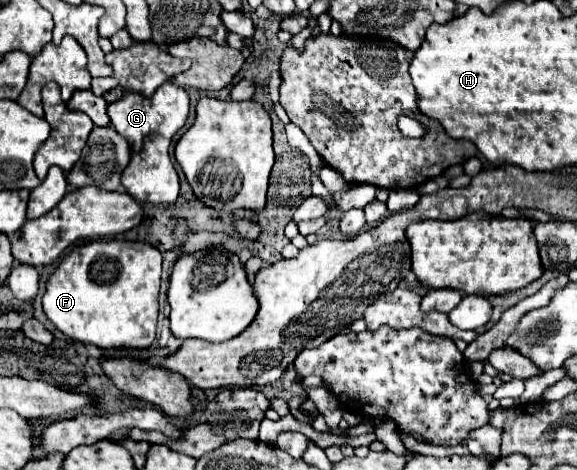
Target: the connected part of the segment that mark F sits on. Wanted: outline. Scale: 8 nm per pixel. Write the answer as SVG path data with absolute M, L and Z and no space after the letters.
M112 238L91 240L75 246L49 276L43 294L43 312L67 338L85 344L95 344L101 350L143 350L155 340L155 326L159 314L159 282L161 282L161 254L151 244Z

